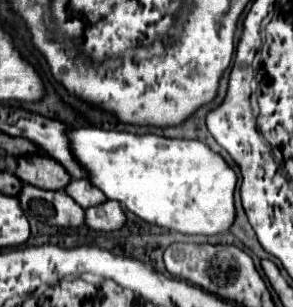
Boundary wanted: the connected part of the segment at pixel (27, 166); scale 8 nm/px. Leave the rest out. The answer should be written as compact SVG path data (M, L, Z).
M26 155L20 157L16 175L34 187L40 189L52 189L52 191L62 191L72 177L56 159L48 159L44 155Z

